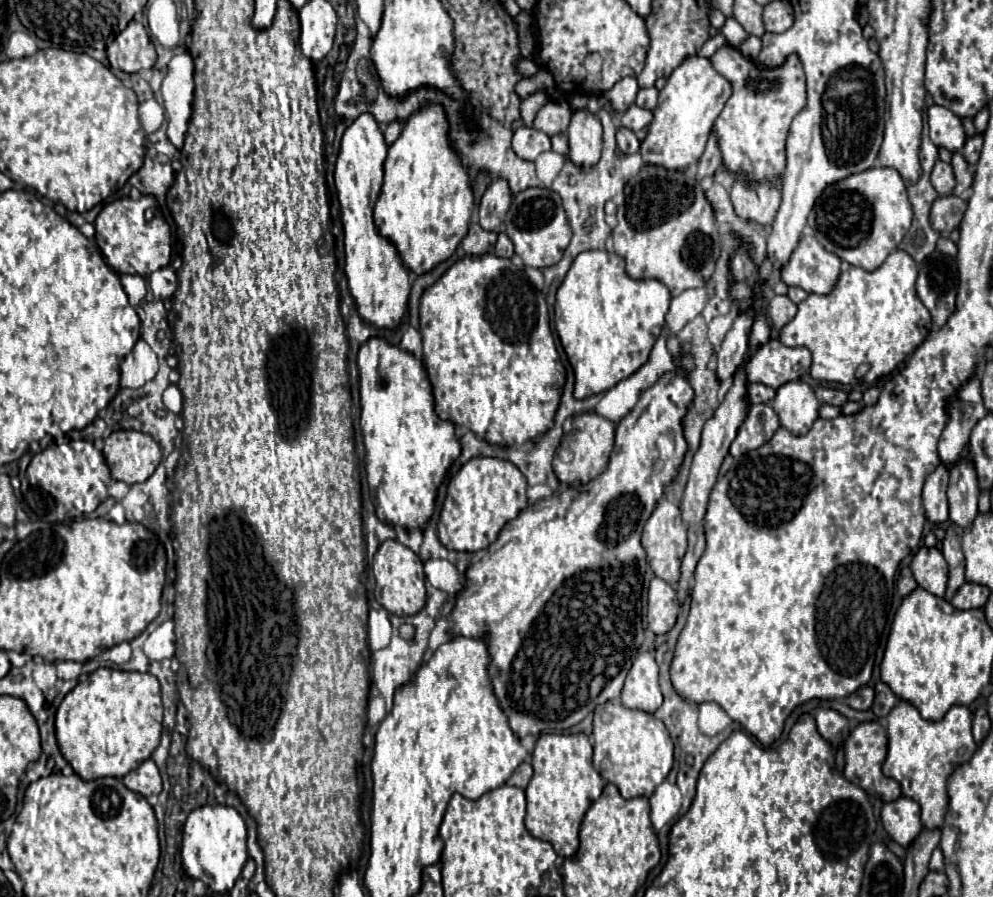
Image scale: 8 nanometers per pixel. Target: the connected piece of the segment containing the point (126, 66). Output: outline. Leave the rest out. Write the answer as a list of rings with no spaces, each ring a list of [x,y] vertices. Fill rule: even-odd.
[[[131,20],[127,28],[115,36],[106,52],[111,68],[127,74],[153,68],[157,60],[155,46],[145,26],[137,20]]]

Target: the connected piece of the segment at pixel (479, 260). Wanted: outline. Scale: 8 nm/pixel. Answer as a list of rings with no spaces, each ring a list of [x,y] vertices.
[[[487,252],[457,260],[423,292],[419,320],[423,360],[433,388],[435,412],[441,420],[469,426],[479,438],[507,446],[535,440],[553,426],[553,416],[565,384],[565,368],[559,360],[549,328],[543,292],[537,290],[527,274],[509,258],[499,258]]]

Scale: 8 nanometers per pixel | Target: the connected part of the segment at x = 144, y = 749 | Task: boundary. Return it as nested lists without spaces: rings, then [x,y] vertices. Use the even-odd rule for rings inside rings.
[[[97,668],[85,682],[79,682],[63,698],[55,716],[55,730],[57,730],[57,744],[61,748],[63,758],[83,780],[95,780],[103,776],[123,778],[127,772],[131,772],[143,760],[147,760],[153,754],[153,750],[159,746],[161,722],[163,722],[161,686],[153,674],[125,672],[115,668]]]

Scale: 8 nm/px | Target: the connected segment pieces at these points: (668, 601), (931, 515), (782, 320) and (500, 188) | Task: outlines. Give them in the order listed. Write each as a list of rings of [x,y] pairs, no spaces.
[[[653,578],[649,584],[649,608],[647,608],[647,622],[649,630],[655,634],[665,634],[675,626],[679,604],[675,590],[661,578]]]
[[[939,462],[939,466],[929,474],[923,490],[925,516],[931,524],[941,524],[949,516],[947,482],[949,482],[949,468],[943,462]]]
[[[773,294],[769,300],[769,314],[777,330],[781,330],[781,324],[787,324],[797,314],[797,304],[791,302],[787,296]]]
[[[495,178],[489,188],[485,190],[481,202],[479,202],[479,224],[485,230],[499,232],[501,230],[501,218],[497,212],[507,212],[511,204],[511,188],[507,180]]]

